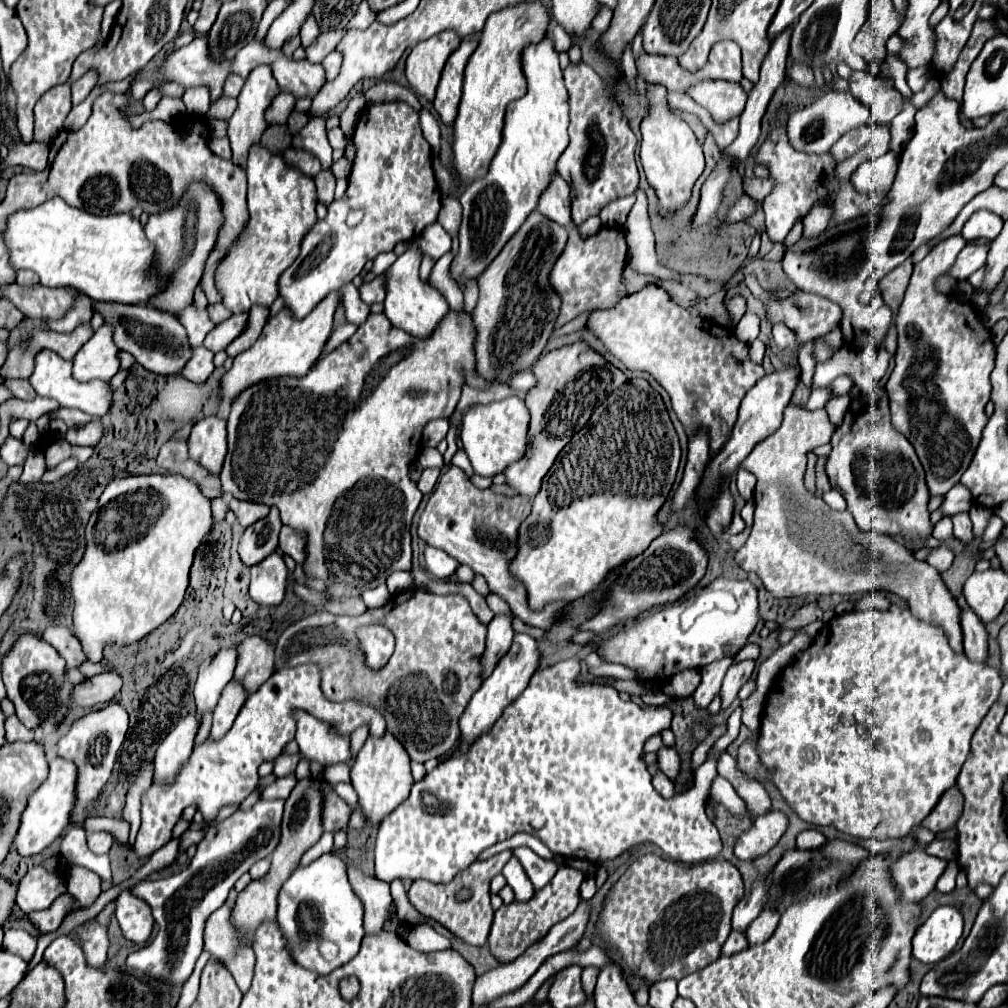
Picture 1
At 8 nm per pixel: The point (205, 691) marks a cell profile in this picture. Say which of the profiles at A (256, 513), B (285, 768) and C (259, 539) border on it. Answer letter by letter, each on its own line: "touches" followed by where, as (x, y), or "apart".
A: apart
B: apart
C: apart

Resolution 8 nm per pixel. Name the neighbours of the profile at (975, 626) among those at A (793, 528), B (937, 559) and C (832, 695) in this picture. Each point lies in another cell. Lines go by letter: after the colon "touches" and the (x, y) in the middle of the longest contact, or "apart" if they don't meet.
A: touches (961, 631)
B: apart
C: touches (972, 659)

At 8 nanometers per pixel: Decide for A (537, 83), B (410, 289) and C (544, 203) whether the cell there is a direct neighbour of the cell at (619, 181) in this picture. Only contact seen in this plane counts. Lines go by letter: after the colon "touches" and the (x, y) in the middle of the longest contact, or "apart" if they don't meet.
A: touches (568, 119)
B: apart
C: touches (570, 192)

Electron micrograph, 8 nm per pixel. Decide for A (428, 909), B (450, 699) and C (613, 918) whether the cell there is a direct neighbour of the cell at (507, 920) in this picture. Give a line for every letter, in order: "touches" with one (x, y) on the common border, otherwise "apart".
A: touches (491, 926)
B: apart
C: apart

